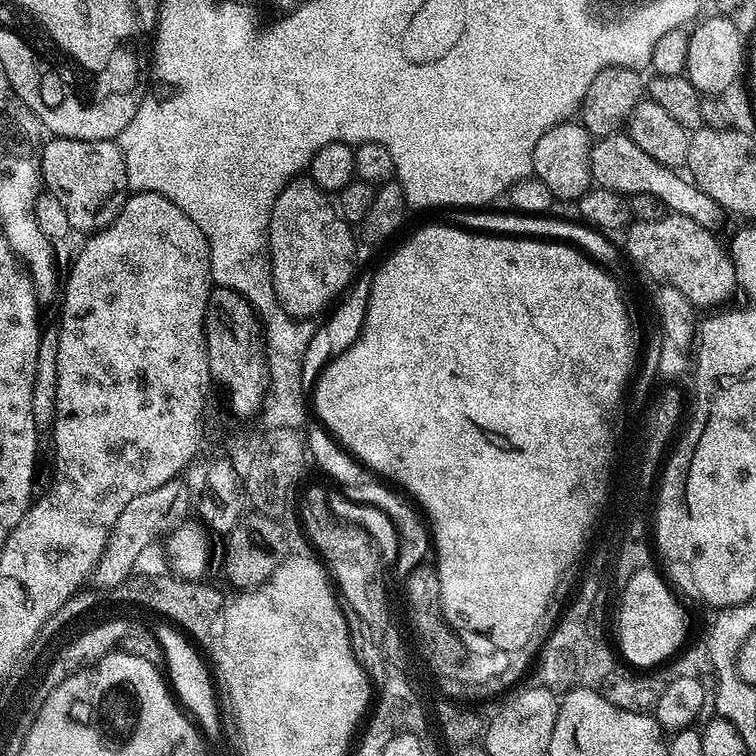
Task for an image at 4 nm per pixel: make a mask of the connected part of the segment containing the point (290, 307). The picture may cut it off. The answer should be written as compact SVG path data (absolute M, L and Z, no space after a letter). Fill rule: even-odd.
M297 178L278 194L268 223L270 273L277 302L295 318L316 318L357 275L356 240L329 197L311 178Z

